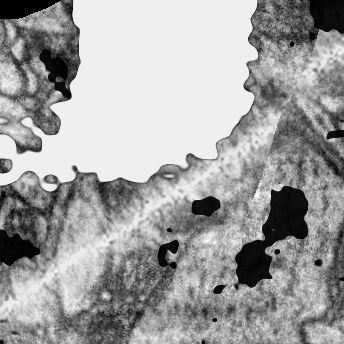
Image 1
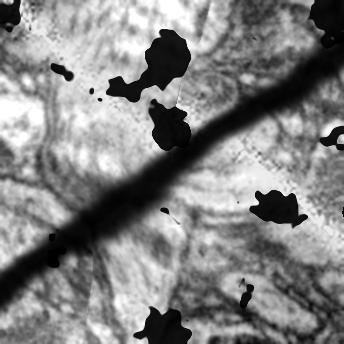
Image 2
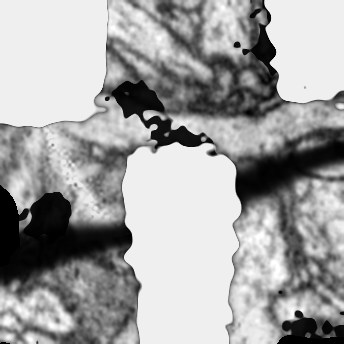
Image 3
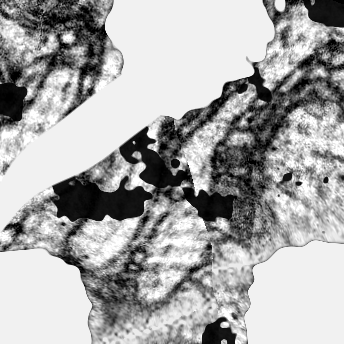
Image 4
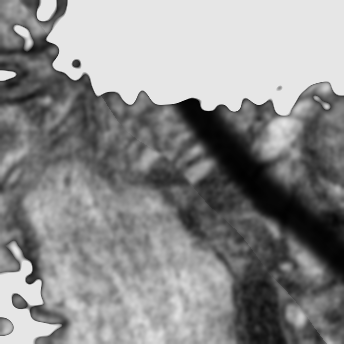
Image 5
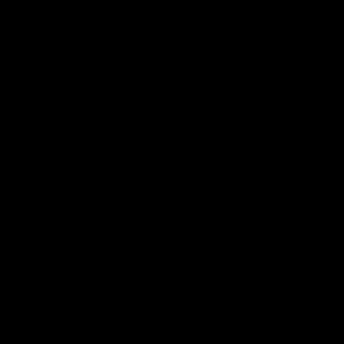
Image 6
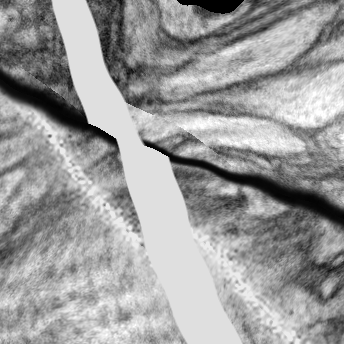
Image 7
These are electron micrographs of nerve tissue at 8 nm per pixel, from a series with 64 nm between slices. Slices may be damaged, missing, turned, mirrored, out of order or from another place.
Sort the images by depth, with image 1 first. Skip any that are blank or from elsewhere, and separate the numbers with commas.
1, 5, 2, 3, 7, 4

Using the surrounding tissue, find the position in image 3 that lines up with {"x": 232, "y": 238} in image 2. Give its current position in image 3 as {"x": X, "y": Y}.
{"x": 113, "y": 70}

